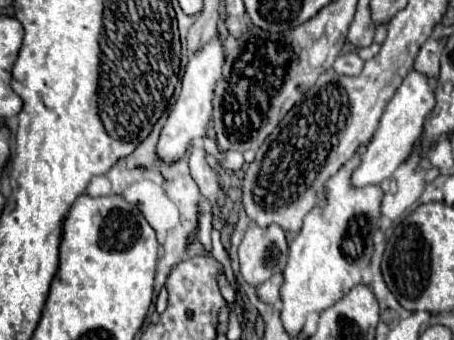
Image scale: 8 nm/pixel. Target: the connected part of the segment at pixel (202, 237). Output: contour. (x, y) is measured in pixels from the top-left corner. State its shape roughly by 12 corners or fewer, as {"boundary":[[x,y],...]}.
{"boundary":[[208,200],[199,203],[198,238],[212,250],[212,209]]}

